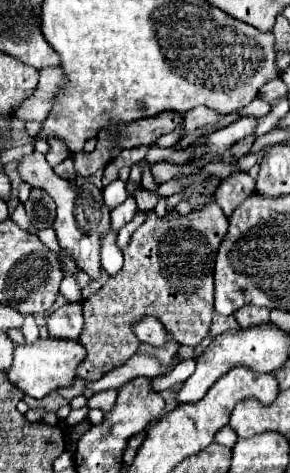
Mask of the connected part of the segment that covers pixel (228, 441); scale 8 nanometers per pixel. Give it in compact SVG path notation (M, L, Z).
M223 426L217 434L215 434L215 442L217 444L223 444L227 448L233 448L235 442L237 442L237 434L235 430L231 430L231 426Z

